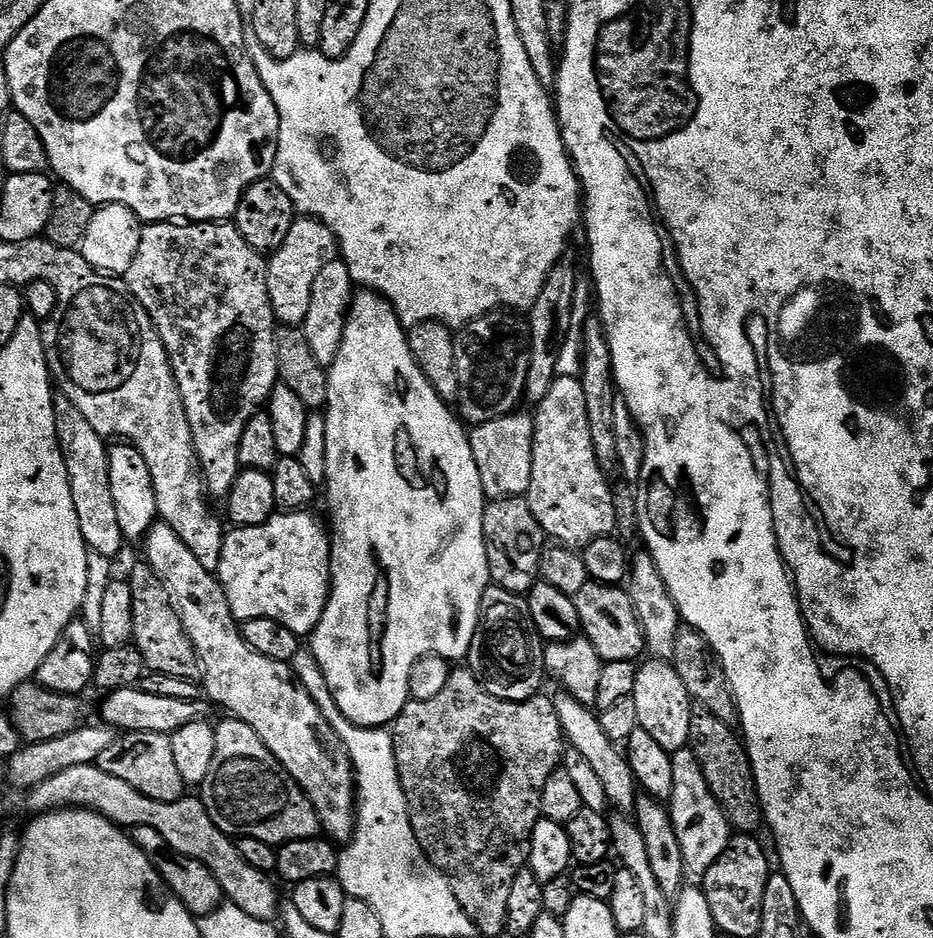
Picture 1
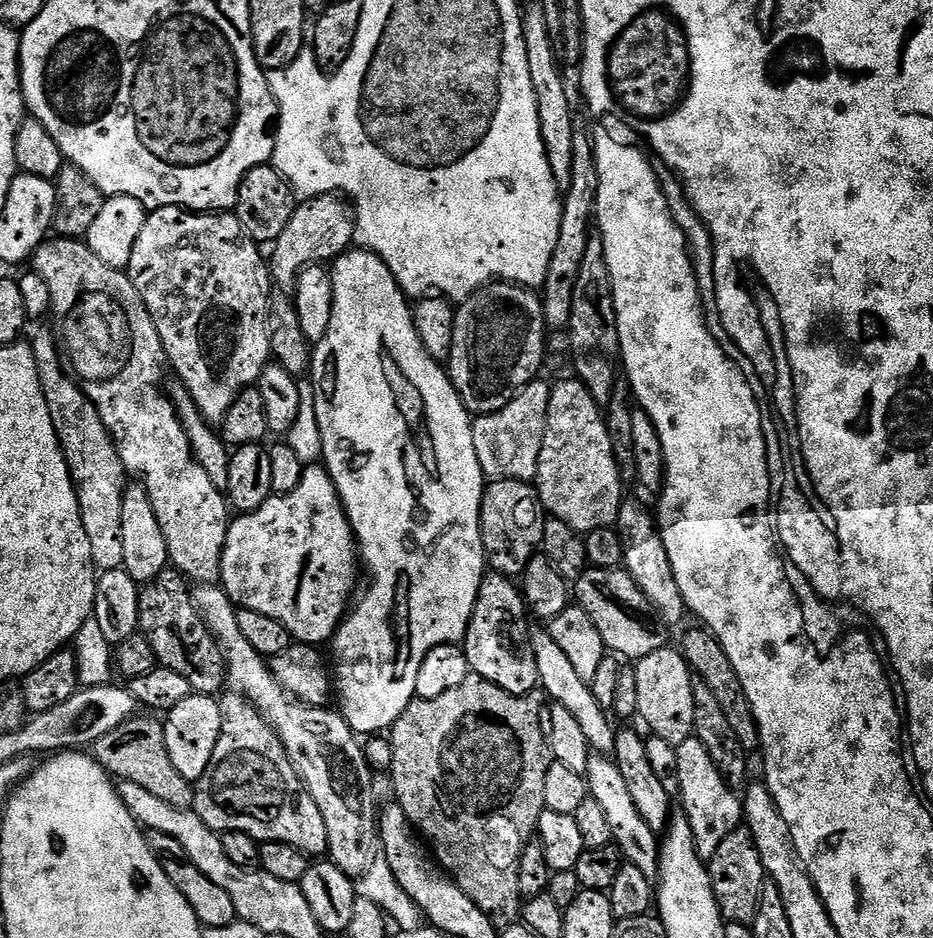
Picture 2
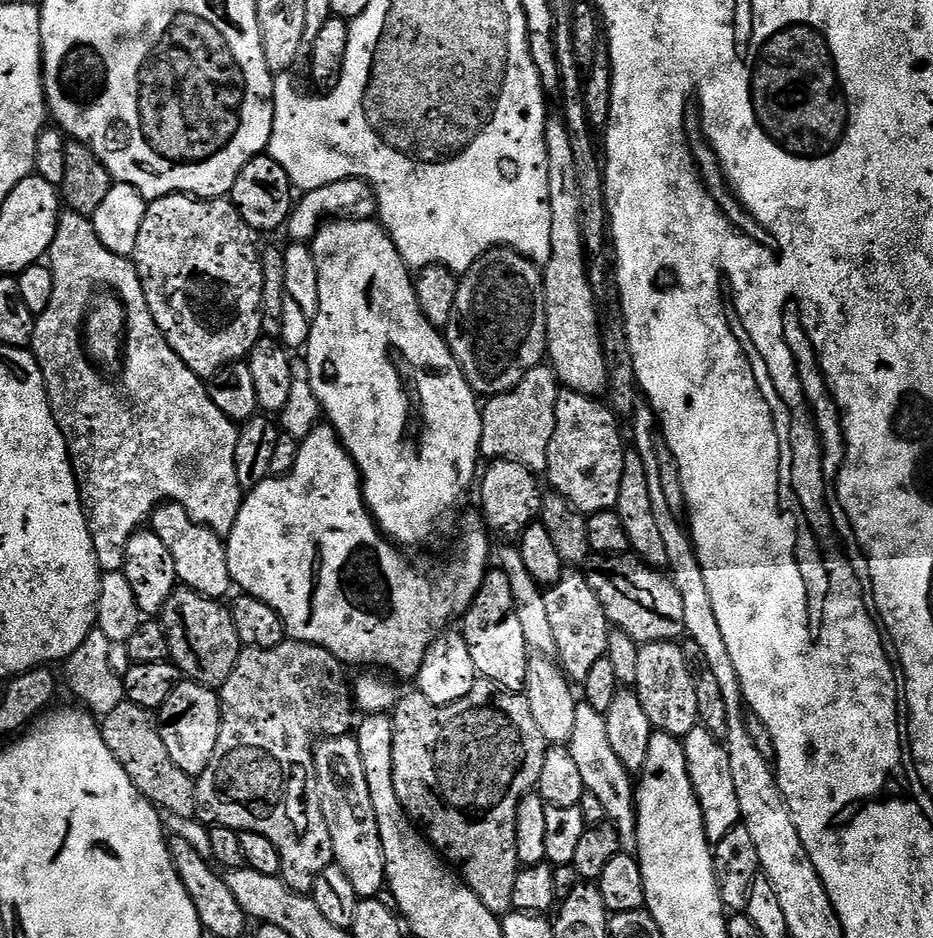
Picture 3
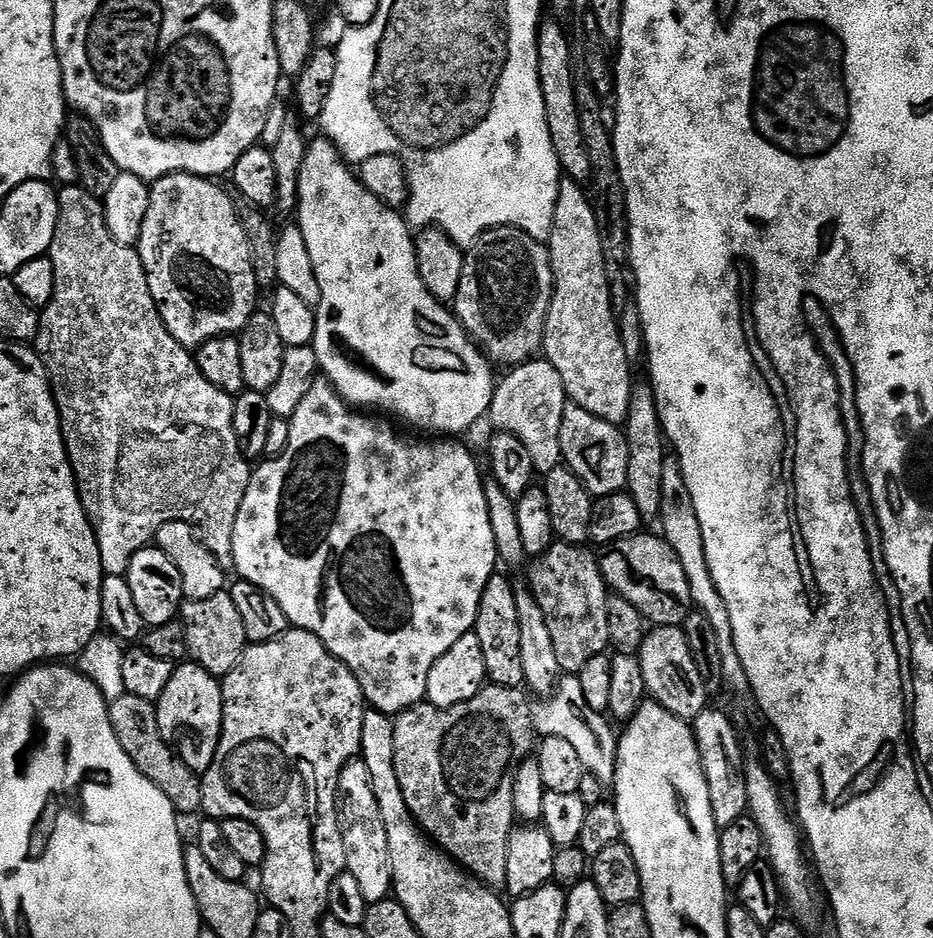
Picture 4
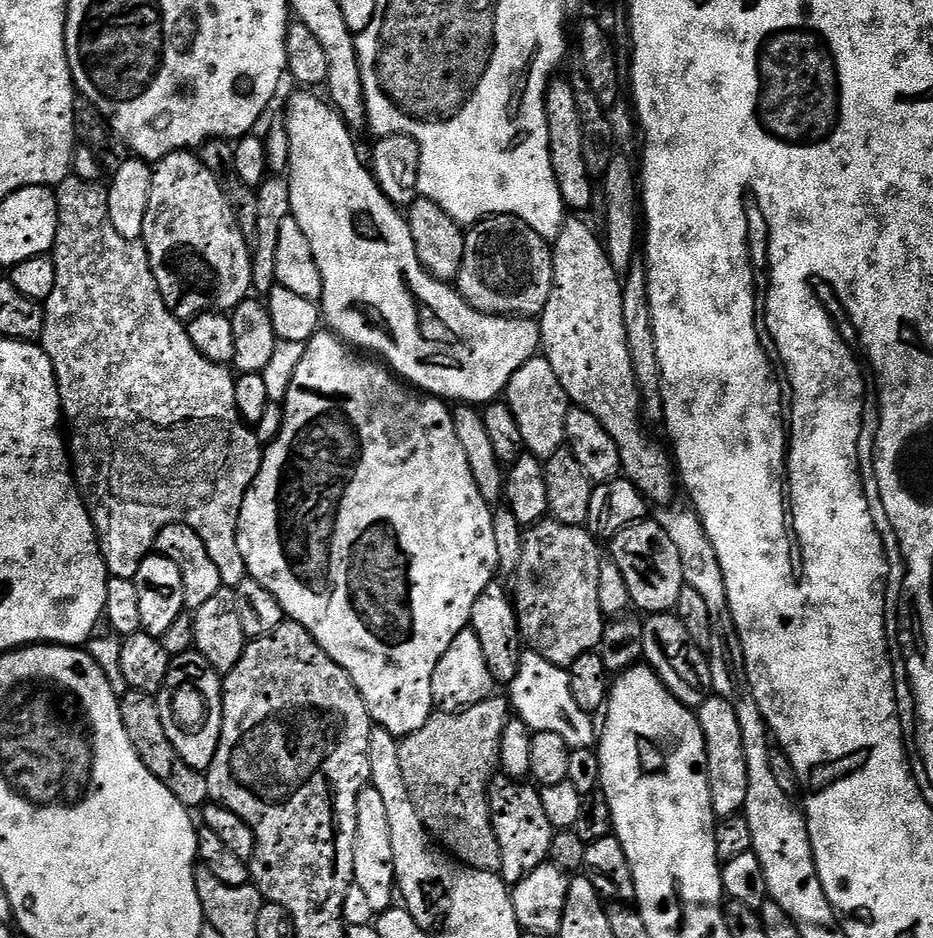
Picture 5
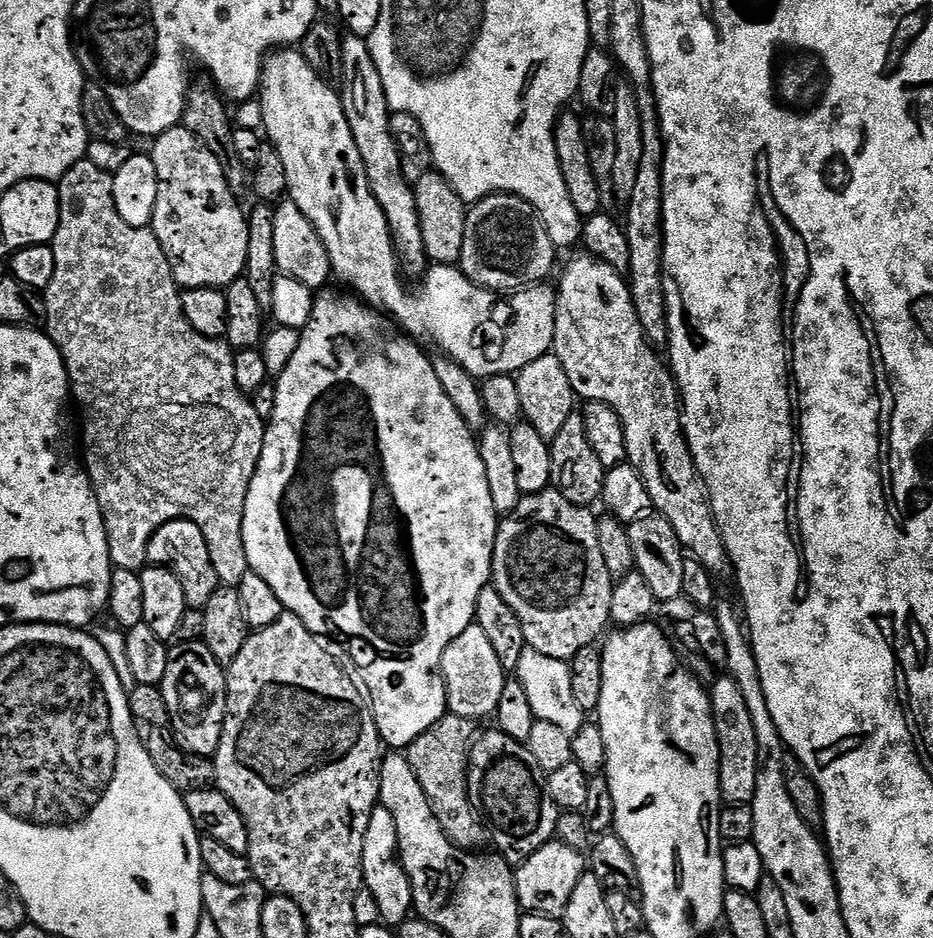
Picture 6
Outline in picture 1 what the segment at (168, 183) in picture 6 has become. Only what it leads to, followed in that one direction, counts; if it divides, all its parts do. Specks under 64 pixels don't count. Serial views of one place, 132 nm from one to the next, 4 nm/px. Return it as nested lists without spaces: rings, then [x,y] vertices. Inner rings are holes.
[[[232,222],[149,224],[140,233],[138,254],[134,254],[134,262],[130,262],[126,283],[152,319],[168,352],[207,491],[220,498],[227,497],[236,475],[242,471],[238,442],[242,442],[246,422],[267,405],[278,383],[278,321],[268,297],[267,259],[252,249]]]

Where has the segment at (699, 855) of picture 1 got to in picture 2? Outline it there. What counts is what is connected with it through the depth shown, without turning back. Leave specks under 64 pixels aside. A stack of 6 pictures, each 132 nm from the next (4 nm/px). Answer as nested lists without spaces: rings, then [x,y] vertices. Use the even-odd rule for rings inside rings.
[[[693,734],[689,740],[675,745],[676,757],[678,758],[678,804],[682,807],[682,814],[690,822],[690,830],[693,834],[694,846],[696,853],[700,855],[701,860],[707,862],[714,850],[718,850],[718,846],[722,846],[723,840],[727,838],[735,828],[741,827],[744,820],[744,805],[741,797],[728,785],[722,778],[722,774],[718,774],[718,766],[714,766],[714,758],[710,758],[710,750],[706,750],[706,746],[702,746],[702,742]]]

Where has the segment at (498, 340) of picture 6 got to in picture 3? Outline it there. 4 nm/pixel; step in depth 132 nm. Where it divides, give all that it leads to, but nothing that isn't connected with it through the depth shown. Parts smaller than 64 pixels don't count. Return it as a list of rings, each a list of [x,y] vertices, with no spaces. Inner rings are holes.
[[[332,218],[321,223],[316,236],[310,241],[310,247],[314,254],[314,262],[318,266],[319,308],[315,316],[311,317],[312,329],[306,345],[310,386],[314,386],[314,394],[318,398],[327,423],[334,429],[344,444],[344,449],[351,454],[352,461],[356,463],[364,490],[364,502],[372,514],[372,519],[376,522],[376,527],[389,540],[405,549],[416,548],[419,544],[428,544],[435,538],[439,528],[447,526],[452,511],[459,506],[460,499],[467,494],[471,484],[473,487],[474,481],[477,479],[476,463],[481,463],[482,460],[480,455],[480,435],[482,434],[480,413],[482,408],[478,403],[478,397],[468,385],[468,380],[464,377],[464,371],[460,368],[460,364],[452,357],[447,339],[422,314],[422,310],[418,306],[410,269],[398,254],[398,250],[391,238],[388,237],[388,231],[385,230],[383,224],[375,219]]]

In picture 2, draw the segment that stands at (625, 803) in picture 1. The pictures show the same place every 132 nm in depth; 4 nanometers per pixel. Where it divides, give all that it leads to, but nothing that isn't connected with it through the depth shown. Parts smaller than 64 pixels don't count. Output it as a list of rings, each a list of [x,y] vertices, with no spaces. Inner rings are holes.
[[[533,627],[532,649],[534,650],[534,662],[538,662],[538,678],[540,679],[539,687],[544,688],[543,695],[549,696],[552,704],[561,704],[570,710],[571,716],[578,721],[578,726],[582,726],[582,734],[586,734],[589,749],[595,750],[600,754],[611,754],[614,750],[617,729],[612,728],[608,721],[609,713],[602,707],[598,706],[598,698],[594,698],[591,684],[582,682],[581,676],[574,671],[574,665],[566,658],[558,642],[550,638],[547,627]]]

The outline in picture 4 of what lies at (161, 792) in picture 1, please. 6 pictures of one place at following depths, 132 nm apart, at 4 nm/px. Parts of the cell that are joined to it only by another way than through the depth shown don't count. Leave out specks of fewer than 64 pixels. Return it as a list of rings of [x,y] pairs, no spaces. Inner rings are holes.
[[[125,692],[122,698],[111,701],[108,705],[110,714],[110,726],[114,726],[114,734],[118,734],[118,742],[122,742],[122,750],[130,754],[130,762],[138,766],[166,798],[176,807],[177,813],[197,812],[202,809],[201,777],[182,758],[176,755],[176,751],[162,738],[162,730],[158,730],[158,714],[156,705],[146,698],[134,698],[134,694]]]

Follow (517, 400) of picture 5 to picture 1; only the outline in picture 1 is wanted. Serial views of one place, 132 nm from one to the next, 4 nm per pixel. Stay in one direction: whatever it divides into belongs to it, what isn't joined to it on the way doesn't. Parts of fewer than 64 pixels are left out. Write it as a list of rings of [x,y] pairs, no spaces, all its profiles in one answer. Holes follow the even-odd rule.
[[[523,410],[499,416],[471,429],[468,441],[478,462],[478,478],[482,478],[482,490],[489,501],[505,500],[515,496],[527,497],[530,490],[530,474],[534,462],[534,419]]]

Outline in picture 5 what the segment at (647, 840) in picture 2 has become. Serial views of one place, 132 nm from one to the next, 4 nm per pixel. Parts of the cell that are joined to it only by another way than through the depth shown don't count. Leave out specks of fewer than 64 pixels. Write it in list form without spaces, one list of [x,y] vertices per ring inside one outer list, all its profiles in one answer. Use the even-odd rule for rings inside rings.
[[[528,650],[521,655],[518,674],[510,685],[510,708],[533,732],[549,732],[566,738],[568,747],[590,748],[598,740],[598,724],[578,702],[574,702],[574,690],[570,690],[567,671],[554,662],[542,658],[538,653]]]

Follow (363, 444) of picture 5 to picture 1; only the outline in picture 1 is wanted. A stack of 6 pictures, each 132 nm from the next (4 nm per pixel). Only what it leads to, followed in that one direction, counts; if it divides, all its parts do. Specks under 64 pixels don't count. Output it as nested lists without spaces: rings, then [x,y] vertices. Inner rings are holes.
[[[280,510],[275,516],[271,516],[264,524],[250,526],[249,528],[233,527],[224,537],[222,546],[222,558],[220,559],[220,571],[218,579],[229,599],[230,610],[237,621],[253,620],[254,618],[274,618],[274,622],[282,622],[286,630],[294,630],[294,634],[301,638],[311,637],[312,631],[318,626],[322,614],[326,610],[326,602],[332,591],[332,542],[329,529],[316,516],[311,516],[308,510]]]

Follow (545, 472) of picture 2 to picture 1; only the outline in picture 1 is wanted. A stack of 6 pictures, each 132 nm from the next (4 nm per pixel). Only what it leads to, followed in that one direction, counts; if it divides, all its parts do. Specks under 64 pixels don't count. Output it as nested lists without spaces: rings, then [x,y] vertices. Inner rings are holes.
[[[557,375],[546,398],[534,408],[534,462],[526,497],[530,510],[545,537],[565,548],[582,550],[594,538],[615,533],[612,494],[609,477],[598,466],[598,458],[594,458],[582,382],[575,376]]]

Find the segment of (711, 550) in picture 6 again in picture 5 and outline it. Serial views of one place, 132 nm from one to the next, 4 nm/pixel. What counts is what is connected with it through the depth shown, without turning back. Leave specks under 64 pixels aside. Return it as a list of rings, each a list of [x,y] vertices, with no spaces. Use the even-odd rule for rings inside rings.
[[[584,218],[565,219],[551,250],[554,270],[552,293],[538,317],[543,359],[548,360],[550,366],[554,366],[554,374],[558,374],[558,382],[562,382],[562,390],[568,395],[569,401],[594,414],[602,422],[606,434],[614,438],[620,455],[620,467],[626,479],[638,486],[638,490],[648,497],[653,505],[671,505],[675,501],[672,499],[676,496],[676,488],[678,492],[678,469],[669,449],[665,445],[664,449],[662,445],[655,444],[644,433],[646,424],[642,419],[640,391],[634,378],[634,366],[630,362],[626,322],[622,316],[621,277],[617,276],[614,266],[610,266],[608,252],[604,249],[597,229],[595,232]]]

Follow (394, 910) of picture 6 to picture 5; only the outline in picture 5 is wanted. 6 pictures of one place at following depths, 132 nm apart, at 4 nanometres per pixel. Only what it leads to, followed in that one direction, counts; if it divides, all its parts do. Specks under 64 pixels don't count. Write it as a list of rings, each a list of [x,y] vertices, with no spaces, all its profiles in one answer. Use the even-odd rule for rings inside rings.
[[[366,787],[358,794],[358,826],[354,842],[354,874],[352,875],[358,890],[366,893],[370,907],[377,914],[393,907],[397,899],[396,871],[394,870],[394,842],[390,842],[390,821],[386,814],[386,806],[382,802],[382,794],[374,787]]]

